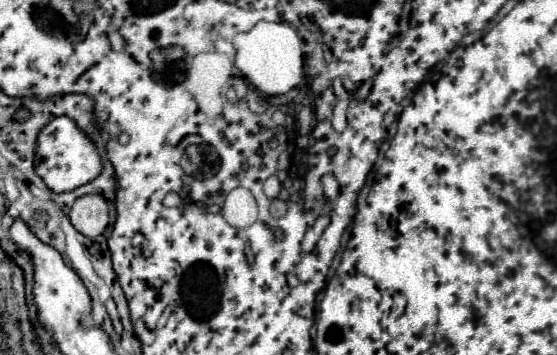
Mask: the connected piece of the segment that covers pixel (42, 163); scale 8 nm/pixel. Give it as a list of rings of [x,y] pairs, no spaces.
[[[55,117],[49,121],[37,139],[35,151],[35,173],[45,181],[45,185],[55,193],[73,191],[89,181],[93,181],[103,171],[101,157],[95,143],[77,127],[69,117]]]

